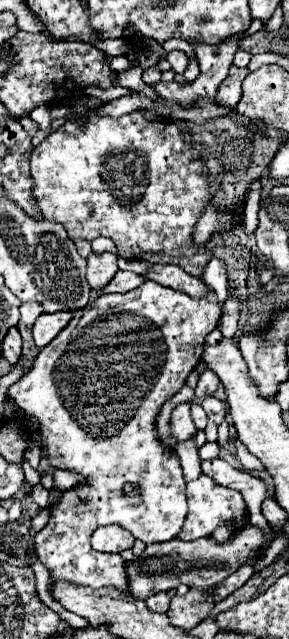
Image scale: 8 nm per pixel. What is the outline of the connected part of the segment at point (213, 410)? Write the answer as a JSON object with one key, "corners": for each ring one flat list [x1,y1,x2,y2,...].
{"corners":[[208,396,208,398,202,400,202,408,204,408,206,414,208,414,208,428,204,430,204,432,206,432,206,440,208,440,208,442,216,442,216,438,218,438,216,428,218,428,218,424,220,424,220,422,224,420,224,416,226,416,226,404,224,404,222,400,214,398,214,396]]}

